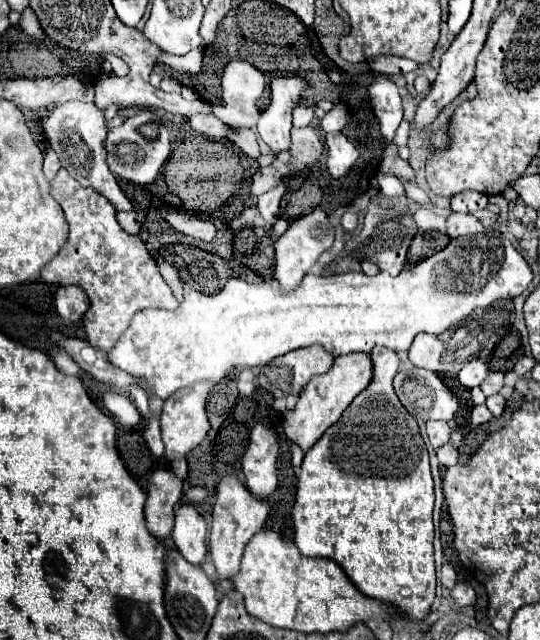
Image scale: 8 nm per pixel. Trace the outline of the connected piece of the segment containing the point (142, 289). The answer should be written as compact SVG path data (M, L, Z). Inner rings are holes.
M65 168L49 182L51 196L59 202L69 224L69 240L59 254L43 266L40 278L47 284L67 286L77 284L89 296L89 308L83 316L83 328L93 348L111 350L111 344L119 340L119 332L127 328L131 316L143 308L175 310L179 306L171 288L157 270L155 258L149 254L139 236L127 234L117 218L115 208L99 192L81 186L73 180Z

